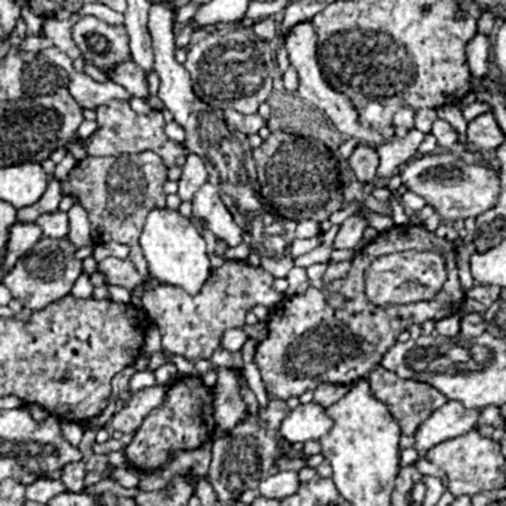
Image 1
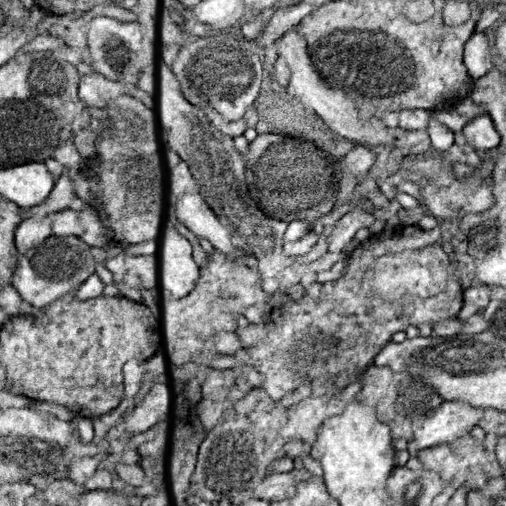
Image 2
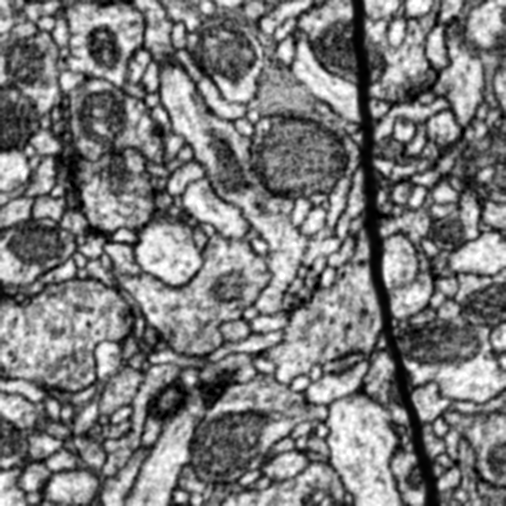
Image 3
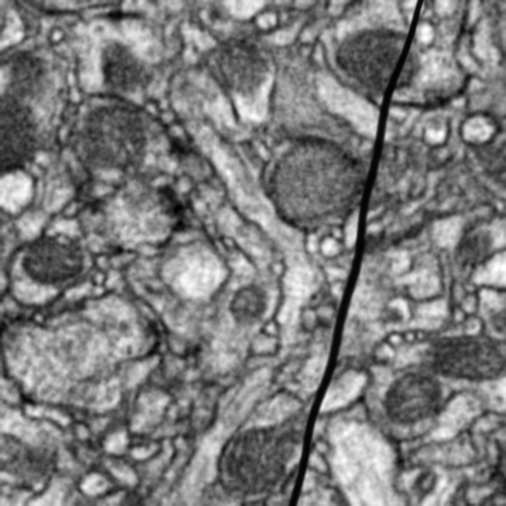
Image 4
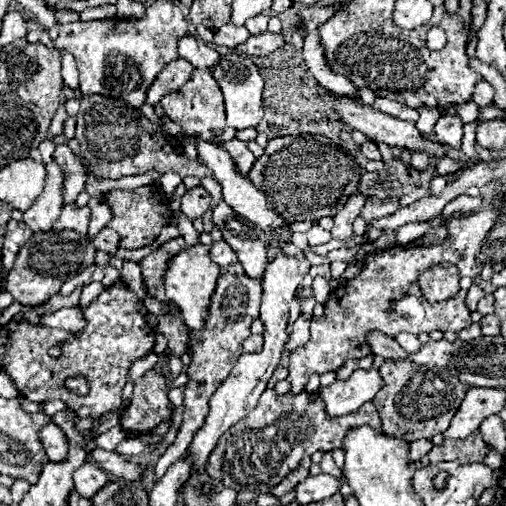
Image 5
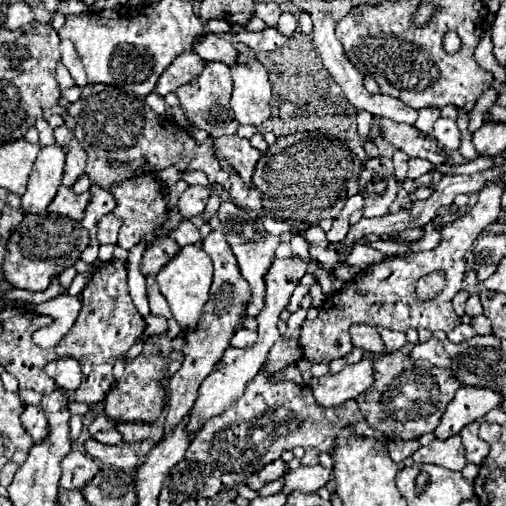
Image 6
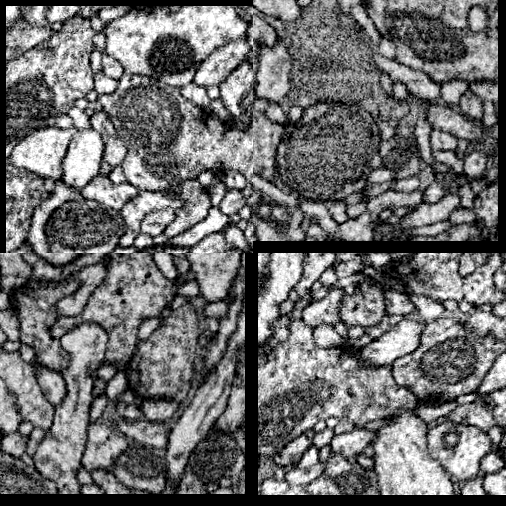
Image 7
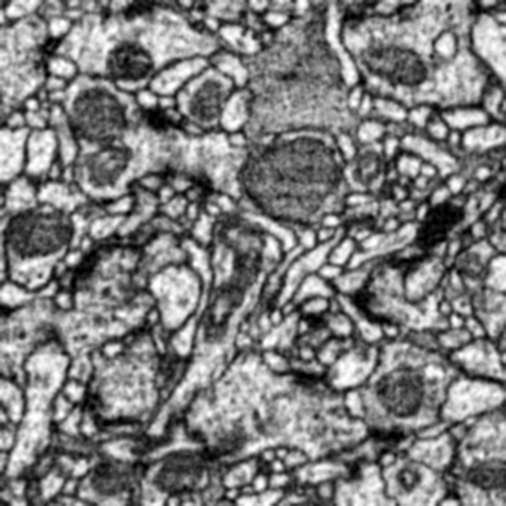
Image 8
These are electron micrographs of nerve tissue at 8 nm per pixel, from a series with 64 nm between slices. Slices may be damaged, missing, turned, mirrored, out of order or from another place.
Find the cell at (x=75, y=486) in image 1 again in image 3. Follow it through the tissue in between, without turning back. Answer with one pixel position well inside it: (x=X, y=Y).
(x=42, y=446)

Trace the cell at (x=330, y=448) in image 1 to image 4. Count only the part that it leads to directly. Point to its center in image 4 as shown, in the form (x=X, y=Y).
(x=364, y=464)

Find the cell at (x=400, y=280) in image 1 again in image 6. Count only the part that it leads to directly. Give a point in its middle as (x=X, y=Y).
(x=429, y=286)

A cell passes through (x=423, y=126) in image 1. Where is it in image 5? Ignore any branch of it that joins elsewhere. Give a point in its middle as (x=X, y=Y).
(x=393, y=108)

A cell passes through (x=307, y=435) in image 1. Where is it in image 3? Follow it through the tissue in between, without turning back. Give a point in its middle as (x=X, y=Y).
(x=331, y=387)

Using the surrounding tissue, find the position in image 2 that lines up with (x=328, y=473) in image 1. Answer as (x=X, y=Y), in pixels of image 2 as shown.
(x=317, y=474)

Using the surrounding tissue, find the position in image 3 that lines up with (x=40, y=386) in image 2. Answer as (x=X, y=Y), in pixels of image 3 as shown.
(x=12, y=365)

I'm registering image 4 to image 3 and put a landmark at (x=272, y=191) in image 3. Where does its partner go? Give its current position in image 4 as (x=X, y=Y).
(x=284, y=217)

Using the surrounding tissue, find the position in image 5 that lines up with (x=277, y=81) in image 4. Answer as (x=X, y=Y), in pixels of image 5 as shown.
(x=267, y=83)

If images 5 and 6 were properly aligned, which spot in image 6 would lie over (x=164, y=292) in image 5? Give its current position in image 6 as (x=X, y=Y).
(x=155, y=280)

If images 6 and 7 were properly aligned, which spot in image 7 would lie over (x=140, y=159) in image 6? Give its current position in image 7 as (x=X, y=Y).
(x=181, y=155)

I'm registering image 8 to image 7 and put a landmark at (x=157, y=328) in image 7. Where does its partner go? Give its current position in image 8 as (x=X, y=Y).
(x=115, y=356)

